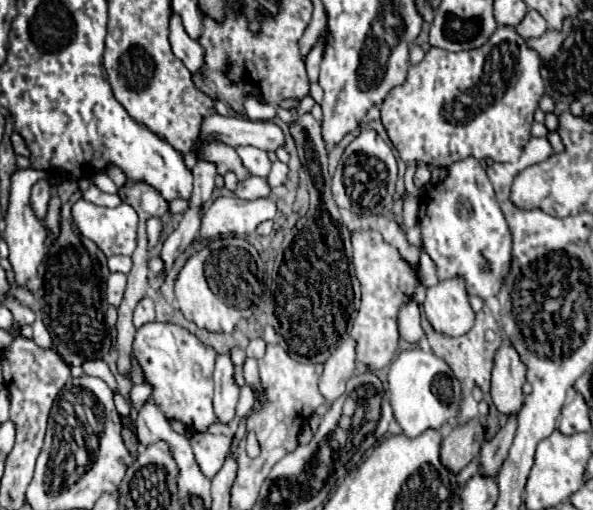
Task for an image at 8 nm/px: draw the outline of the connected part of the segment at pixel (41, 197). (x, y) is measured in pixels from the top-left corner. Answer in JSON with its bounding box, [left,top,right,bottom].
[31,180,51,220]

